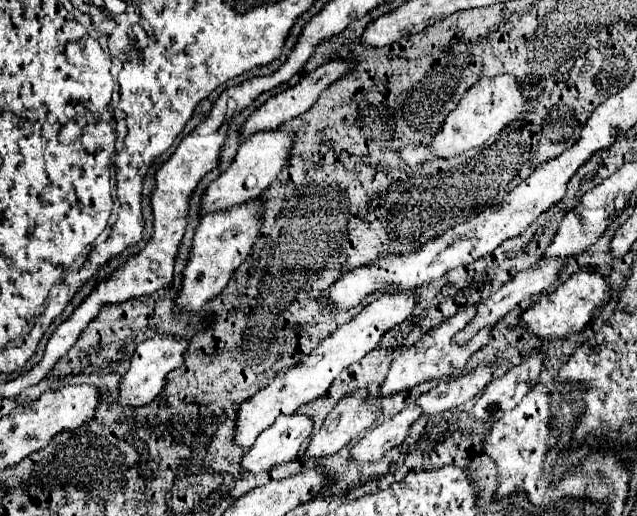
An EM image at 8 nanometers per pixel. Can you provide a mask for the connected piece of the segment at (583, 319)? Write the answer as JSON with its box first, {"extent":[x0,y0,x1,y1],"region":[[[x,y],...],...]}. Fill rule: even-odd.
{"extent":[521,268,609,340],"region":[[[585,268],[577,274],[573,274],[567,282],[559,284],[557,290],[551,294],[541,296],[529,310],[521,314],[521,328],[537,336],[541,340],[553,340],[553,338],[569,338],[571,334],[581,332],[591,320],[595,320],[601,314],[601,308],[609,302],[609,286],[605,280],[595,274],[593,270]]]}

